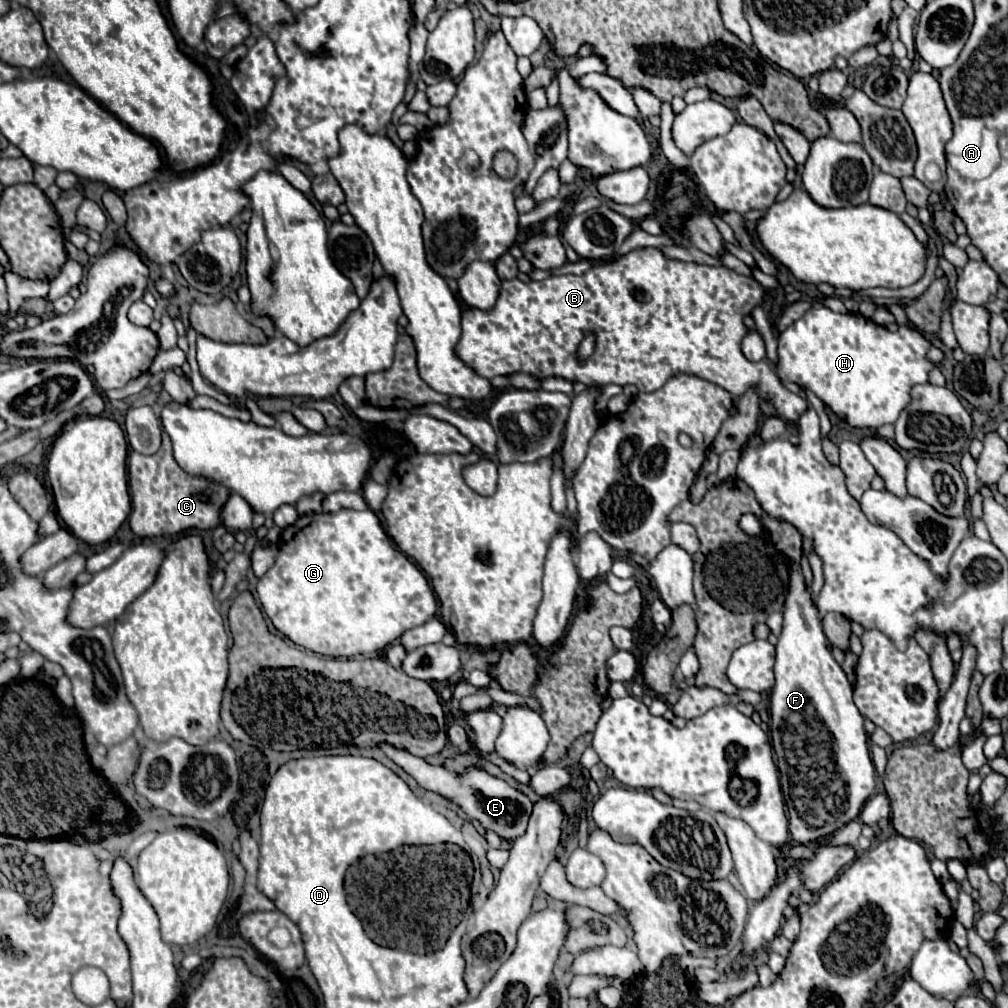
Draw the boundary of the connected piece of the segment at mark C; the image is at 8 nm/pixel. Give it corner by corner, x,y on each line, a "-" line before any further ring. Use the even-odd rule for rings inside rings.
163,433
163,445
155,455
129,455
129,487
133,511
129,525
139,537
173,537
187,529
215,529
221,523
221,511
231,497
231,489
209,477
191,475
179,467
173,457
173,445

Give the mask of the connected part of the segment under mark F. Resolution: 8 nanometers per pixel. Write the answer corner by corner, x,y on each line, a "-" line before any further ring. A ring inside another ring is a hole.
787,559
789,591
783,607
783,629
777,641
777,663
775,663
775,687
771,691
771,743
777,753
777,767
781,773
781,789
789,811
789,833
797,845
807,845
833,835
837,829
847,825
861,813
863,803
875,789
875,767
869,757
867,733
863,717
853,703
851,683
833,659
827,645
827,637
821,629
821,615
813,601
811,587
807,585
801,565

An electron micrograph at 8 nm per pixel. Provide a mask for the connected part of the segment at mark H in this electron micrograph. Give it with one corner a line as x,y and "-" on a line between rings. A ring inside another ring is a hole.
811,307
779,335
777,375
811,389
841,421
851,427
877,429
899,419
899,413
911,403
911,389
915,385
929,383
929,371
935,367
927,359
929,347
931,341
911,325
899,325
897,331
889,331
861,313
835,313
827,307

